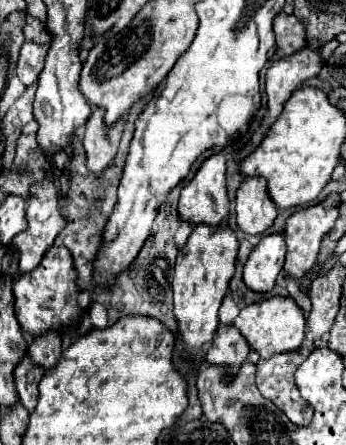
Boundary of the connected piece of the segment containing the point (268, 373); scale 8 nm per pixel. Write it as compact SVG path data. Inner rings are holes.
M281 353L271 359L261 359L257 363L257 387L263 397L271 399L291 423L307 425L313 417L313 410L301 399L291 369L291 353ZM307 417L307 419L305 419Z

